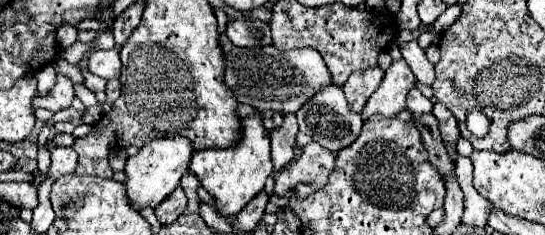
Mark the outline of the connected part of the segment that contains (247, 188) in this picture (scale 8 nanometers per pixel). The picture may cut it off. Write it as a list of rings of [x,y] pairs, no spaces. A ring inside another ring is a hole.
[[[257,110],[251,116],[241,118],[241,132],[245,132],[245,136],[235,146],[199,150],[191,158],[191,172],[197,174],[203,188],[215,196],[217,208],[223,216],[237,214],[255,194],[263,190],[267,178],[273,174],[269,130],[263,126],[263,118]]]

